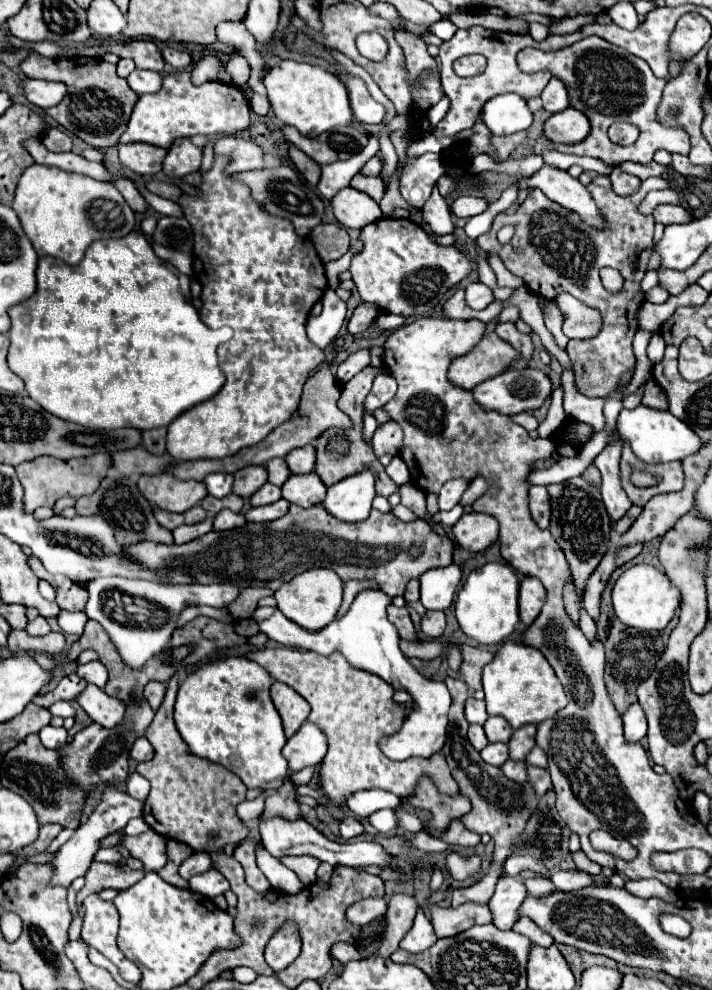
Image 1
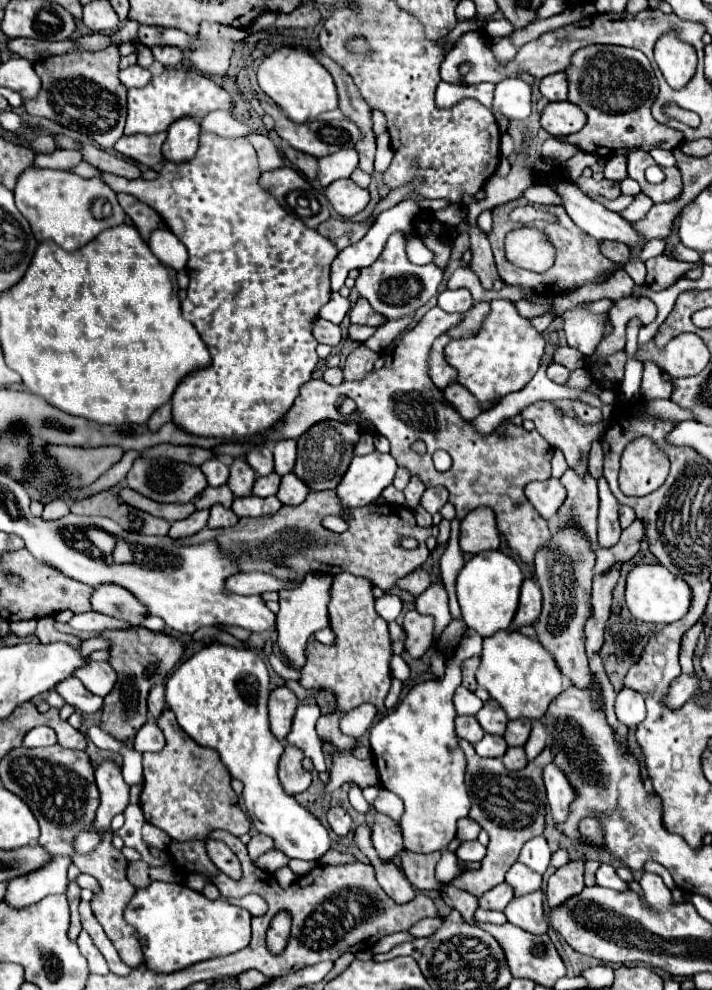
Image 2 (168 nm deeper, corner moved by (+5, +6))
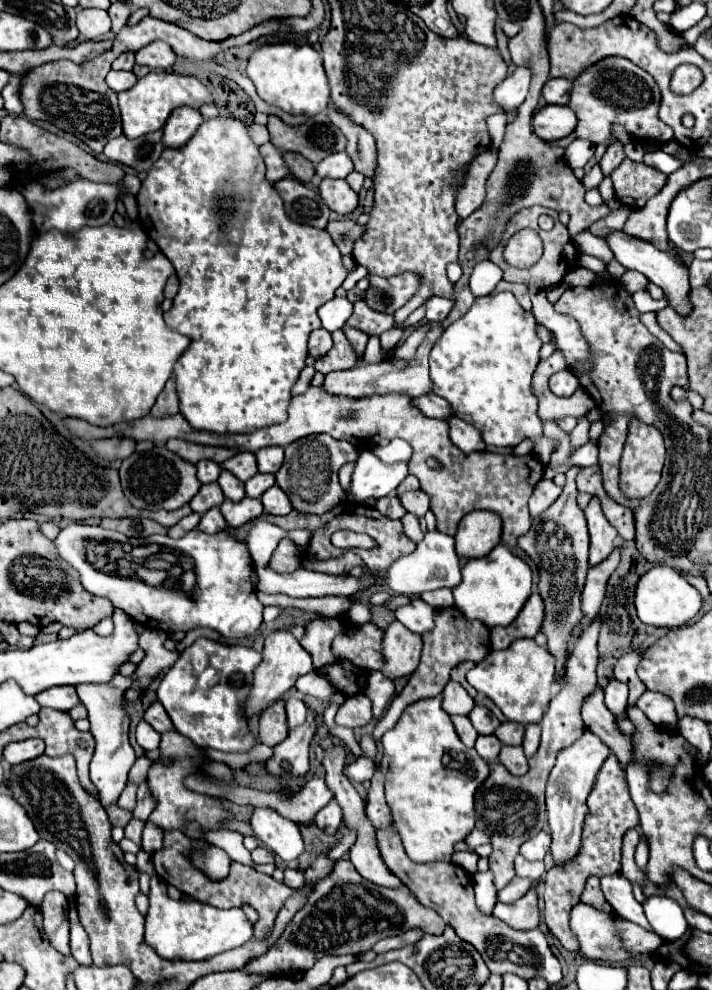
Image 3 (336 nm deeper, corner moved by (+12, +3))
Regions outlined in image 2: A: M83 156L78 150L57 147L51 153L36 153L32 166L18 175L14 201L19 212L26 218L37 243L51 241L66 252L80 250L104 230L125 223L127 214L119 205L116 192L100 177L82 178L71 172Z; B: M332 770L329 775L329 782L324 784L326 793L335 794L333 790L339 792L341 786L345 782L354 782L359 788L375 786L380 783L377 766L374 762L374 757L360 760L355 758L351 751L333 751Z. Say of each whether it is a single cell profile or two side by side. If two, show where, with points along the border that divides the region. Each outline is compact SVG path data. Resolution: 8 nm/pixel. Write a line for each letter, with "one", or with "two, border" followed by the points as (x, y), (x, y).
A: two, border (33, 165), (61, 168), (69, 171)
B: one

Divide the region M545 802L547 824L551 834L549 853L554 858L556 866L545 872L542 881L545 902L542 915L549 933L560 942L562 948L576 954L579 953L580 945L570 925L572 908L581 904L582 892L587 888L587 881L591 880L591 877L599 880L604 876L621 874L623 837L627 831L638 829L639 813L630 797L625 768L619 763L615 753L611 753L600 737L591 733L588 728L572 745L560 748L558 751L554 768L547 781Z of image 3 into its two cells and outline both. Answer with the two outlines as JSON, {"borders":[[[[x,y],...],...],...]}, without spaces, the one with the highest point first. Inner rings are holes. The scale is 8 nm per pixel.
{"borders":[[[[588,728],[572,745],[560,748],[545,790],[547,824],[551,834],[549,853],[557,868],[566,867],[579,856],[583,844],[583,828],[589,814],[587,799],[596,783],[604,760],[611,754],[604,742]]],[[[611,753],[604,760],[596,783],[587,799],[589,814],[583,828],[583,844],[579,856],[572,860],[566,867],[557,868],[554,866],[545,872],[543,879],[545,902],[542,913],[545,926],[549,933],[555,937],[559,944],[566,951],[579,953],[580,945],[578,938],[572,932],[570,915],[572,908],[581,904],[581,895],[584,888],[587,888],[587,881],[591,877],[599,880],[601,877],[621,874],[621,848],[623,837],[627,831],[638,829],[639,813],[630,797],[627,785],[626,770],[619,763],[615,753]]]]}

